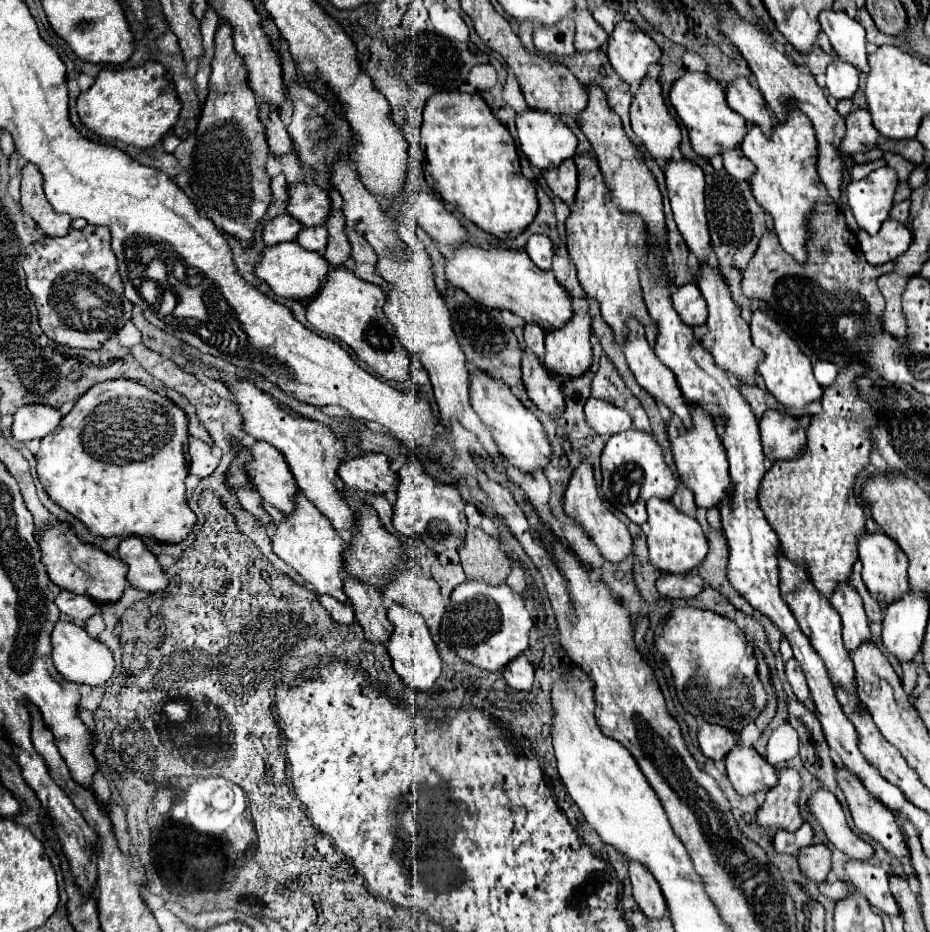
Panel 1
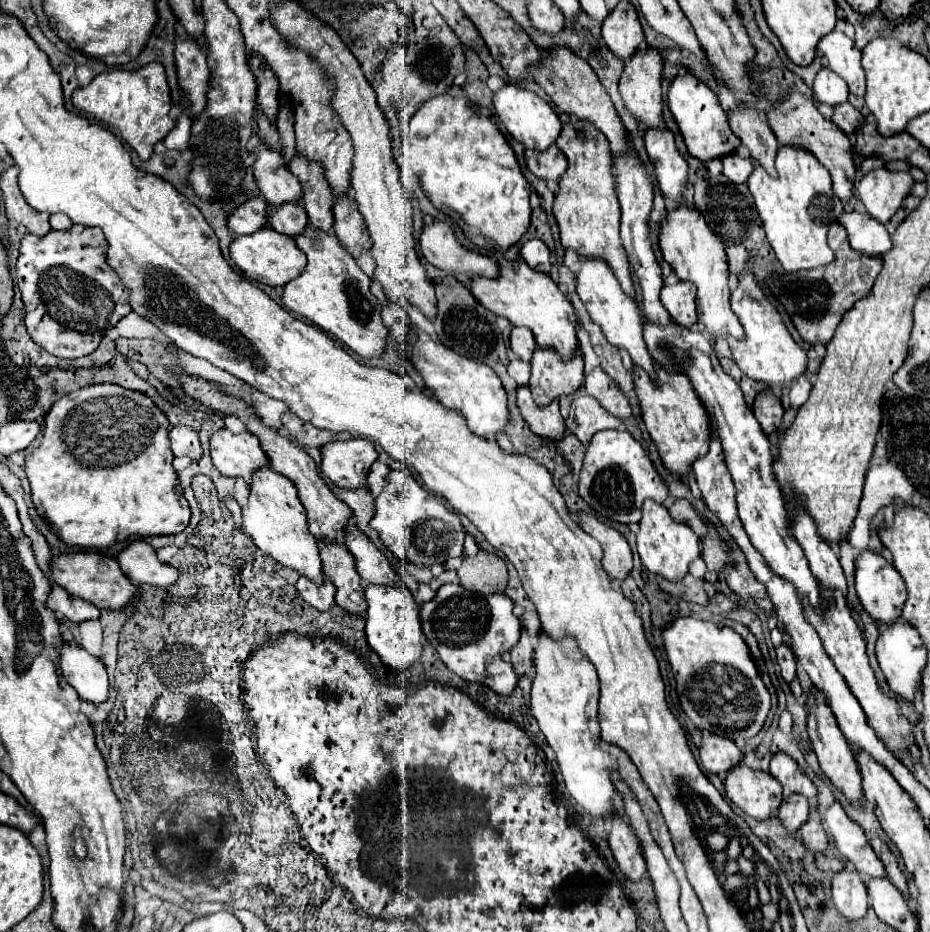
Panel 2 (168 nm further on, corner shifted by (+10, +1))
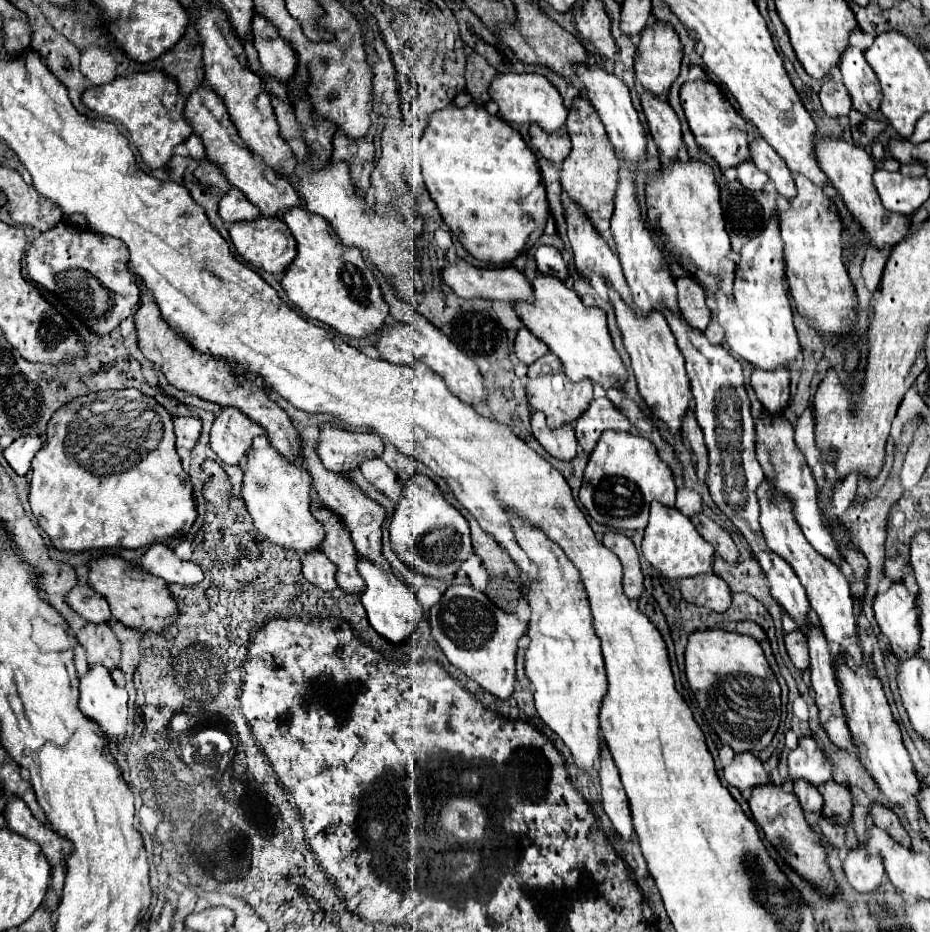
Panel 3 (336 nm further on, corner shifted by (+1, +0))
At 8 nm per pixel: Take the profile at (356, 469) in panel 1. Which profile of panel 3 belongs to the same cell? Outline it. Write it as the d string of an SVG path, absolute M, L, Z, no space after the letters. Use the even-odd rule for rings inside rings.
M323 425L319 431L319 441L317 453L321 463L329 471L341 475L359 469L359 465L367 459L383 455L383 441L375 433L345 431Z

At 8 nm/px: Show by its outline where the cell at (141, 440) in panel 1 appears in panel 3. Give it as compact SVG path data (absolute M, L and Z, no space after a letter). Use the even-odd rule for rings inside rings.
M137 389L97 391L77 397L53 413L47 425L45 443L39 435L23 435L17 437L3 453L17 475L25 475L29 467L33 469L29 491L31 511L51 537L53 545L61 551L77 553L107 547L147 547L157 541L165 541L167 537L187 535L197 519L191 481L175 451L173 417L153 397L147 397Z

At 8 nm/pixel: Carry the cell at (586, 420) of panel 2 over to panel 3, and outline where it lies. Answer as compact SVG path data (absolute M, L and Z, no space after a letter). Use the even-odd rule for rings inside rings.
M607 397L593 399L591 405L587 407L587 413L583 413L575 421L577 441L585 453L593 451L603 431L607 429L629 431L629 427L631 427L629 419Z

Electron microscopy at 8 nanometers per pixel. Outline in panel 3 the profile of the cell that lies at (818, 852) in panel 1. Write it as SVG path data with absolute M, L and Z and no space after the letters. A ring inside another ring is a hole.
M827 781L827 785L819 785L819 793L823 795L823 817L831 819L835 825L847 825L851 817L851 793L845 785L835 781Z

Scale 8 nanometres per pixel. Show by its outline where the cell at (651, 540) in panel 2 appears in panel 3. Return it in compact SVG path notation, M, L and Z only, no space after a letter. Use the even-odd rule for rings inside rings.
M653 501L649 525L647 525L645 537L643 537L643 555L663 577L683 579L683 577L695 577L695 575L705 573L711 567L715 551L713 551L711 543L707 543L697 533L697 529L689 521L689 517L685 517L675 507L667 507L667 505L661 505L659 501Z

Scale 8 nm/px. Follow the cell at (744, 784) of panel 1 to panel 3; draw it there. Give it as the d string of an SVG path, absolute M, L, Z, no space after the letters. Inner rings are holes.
M769 783L769 785L757 785L753 787L751 797L749 797L749 807L751 813L757 821L757 825L765 831L765 837L769 843L781 853L781 857L801 875L807 877L815 887L819 887L823 893L833 893L835 891L835 881L825 865L825 849L819 839L819 835L809 827L809 823L803 817L803 809L799 805L799 799L795 793L783 791L781 787Z

